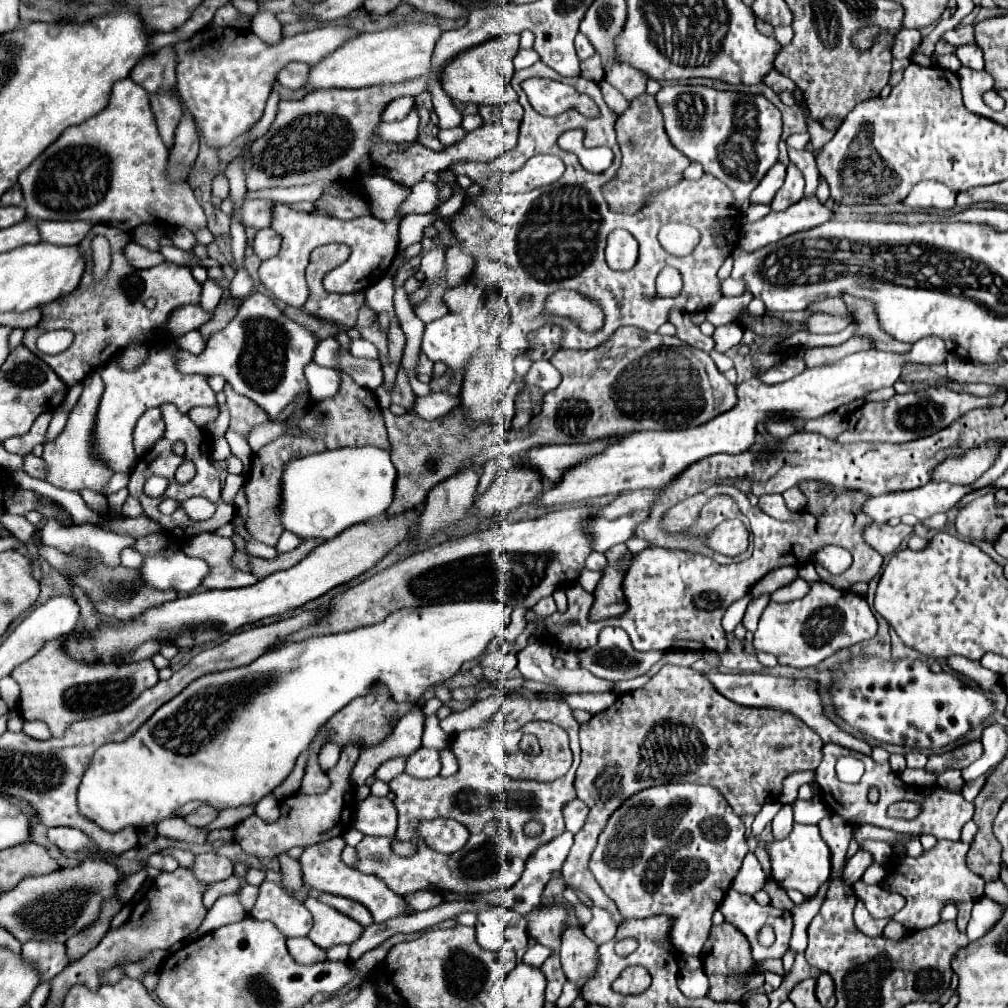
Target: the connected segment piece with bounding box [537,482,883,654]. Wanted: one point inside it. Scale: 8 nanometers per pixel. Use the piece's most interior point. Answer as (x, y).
(676, 598)

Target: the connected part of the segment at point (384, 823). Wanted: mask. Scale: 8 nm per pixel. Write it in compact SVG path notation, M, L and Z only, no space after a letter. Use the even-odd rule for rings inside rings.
M370 794L359 803L353 826L371 836L395 836L397 808L389 798Z

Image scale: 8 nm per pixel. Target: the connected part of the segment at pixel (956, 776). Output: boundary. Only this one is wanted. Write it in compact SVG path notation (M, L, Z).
M945 770L937 782L945 788L963 788L963 784L965 784L961 778L961 770Z

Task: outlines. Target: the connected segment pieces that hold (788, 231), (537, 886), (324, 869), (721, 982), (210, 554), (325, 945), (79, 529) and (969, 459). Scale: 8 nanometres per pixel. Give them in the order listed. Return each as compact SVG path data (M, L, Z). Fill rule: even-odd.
M803 198L785 212L769 212L763 220L745 224L741 228L739 248L743 252L755 252L785 236L815 228L827 220L833 220L833 210L823 206L817 198Z
M563 832L561 836L553 838L551 842L539 846L525 862L525 870L523 870L523 876L519 878L519 882L511 888L503 888L503 890L493 890L493 892L487 892L487 894L481 894L481 900L487 902L487 904L497 904L497 906L503 906L503 908L509 908L509 910L515 910L515 912L521 912L525 916L525 912L531 912L539 902L541 902L541 894L547 886L547 882L557 874L561 872L563 868L563 862L569 854L569 848L573 844L573 834L571 832Z
M341 836L309 846L303 856L299 858L301 868L303 868L303 882L307 882L311 888L321 890L321 892L329 892L329 894L337 894L337 896L345 896L345 898L353 898L361 904L365 904L369 908L369 912L373 914L375 922L387 922L389 918L397 918L397 916L409 916L411 910L405 904L403 896L397 896L395 892L391 892L379 878L369 876L369 874L361 874L355 868L349 868L345 864L341 864L341 850L345 848L345 840Z
M723 922L721 926L711 926L711 932L709 932L709 938L701 950L701 960L703 960L703 970L707 972L709 976L709 982L711 982L711 990L709 990L709 998L715 1000L715 1002L737 1002L741 1000L747 992L763 986L763 978L765 978L765 972L771 970L771 972L777 972L779 976L783 976L783 962L781 960L753 960L751 956L751 948L749 948L749 942L747 938L731 924ZM727 974L735 976L737 980L727 980Z
M201 534L189 540L183 552L189 556L203 558L209 564L209 574L201 582L207 590L243 588L257 582L251 572L243 572L231 564L231 556L235 552L231 538L221 538L217 534Z
M307 898L305 906L315 920L309 938L323 950L329 950L337 944L353 944L363 934L361 924L353 922L349 916L337 912L335 908L321 904L317 898Z
M49 520L43 528L43 542L57 548L63 554L73 552L75 548L95 550L107 566L119 564L119 554L123 548L133 546L135 538L127 534L115 534L93 524L83 526L63 526L55 520Z
M987 444L985 448L977 448L977 452L967 452L957 460L945 460L945 464L941 464L941 468L937 468L937 472L933 474L933 480L971 484L989 468L989 464L993 464L999 450L1001 444Z

